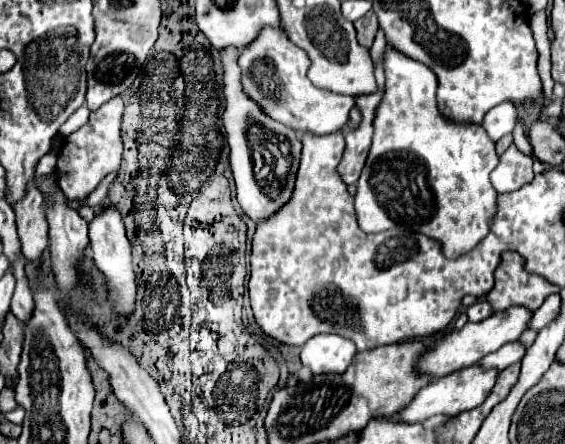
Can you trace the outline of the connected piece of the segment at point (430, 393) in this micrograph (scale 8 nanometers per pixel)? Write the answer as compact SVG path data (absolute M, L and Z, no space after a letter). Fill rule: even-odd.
M472 365L472 367L466 367L464 371L454 371L450 375L444 375L440 379L436 379L434 383L430 383L428 387L420 389L418 395L414 397L414 401L402 413L398 413L398 417L404 419L406 423L422 423L424 419L434 417L434 415L456 417L462 411L468 411L468 409L484 403L484 399L488 397L488 393L492 391L492 387L498 379L498 373L500 373L498 369L482 369L480 365Z

